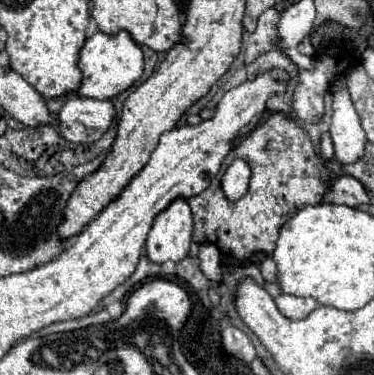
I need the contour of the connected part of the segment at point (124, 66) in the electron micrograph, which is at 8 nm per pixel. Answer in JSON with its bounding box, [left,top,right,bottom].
[77,31,143,99]

